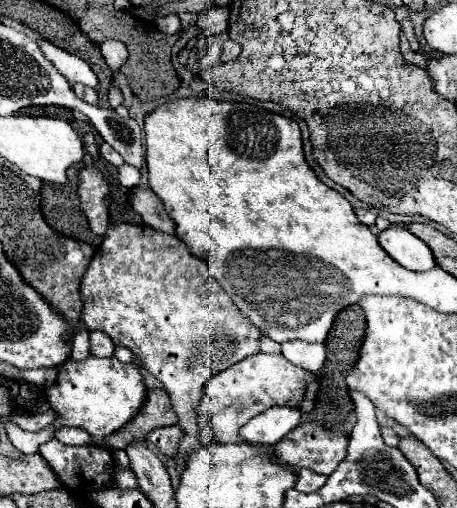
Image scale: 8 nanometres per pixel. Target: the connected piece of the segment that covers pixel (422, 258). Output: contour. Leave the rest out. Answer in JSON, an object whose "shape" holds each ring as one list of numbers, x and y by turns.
{"shape":[[390,225,386,231,380,231,378,243,394,261,410,271,428,271,436,267,428,245,402,225]]}

